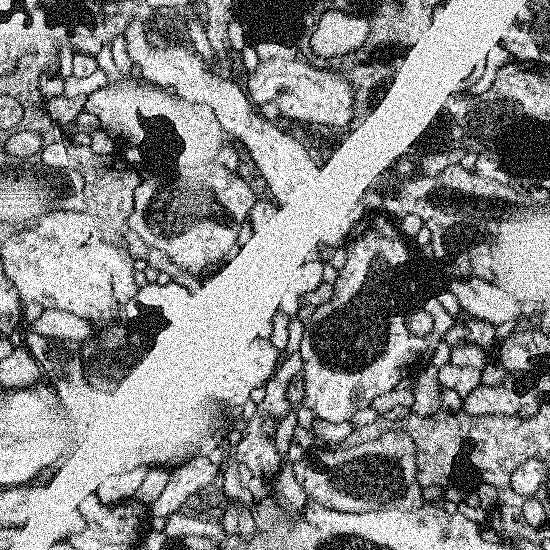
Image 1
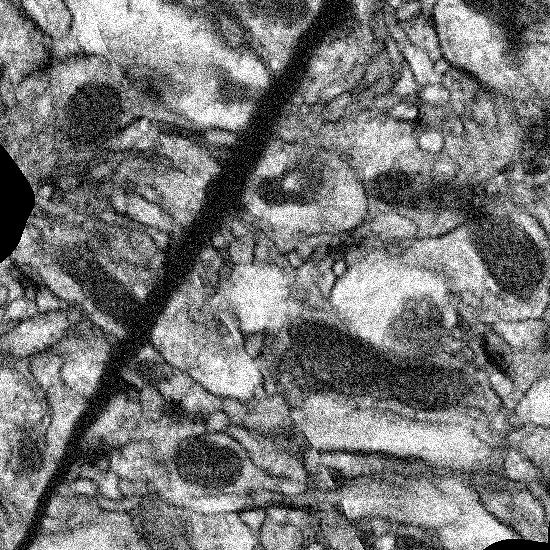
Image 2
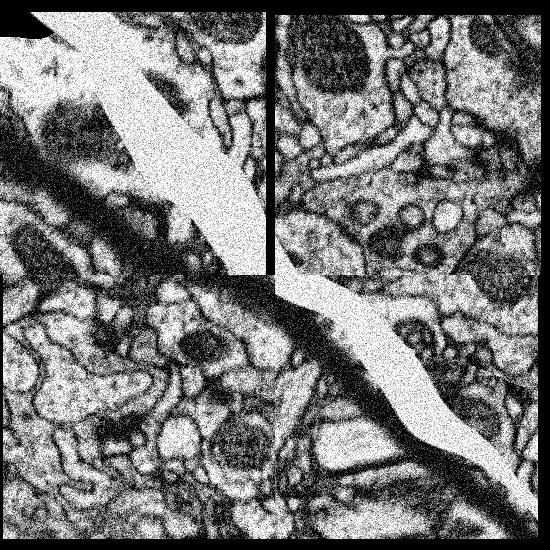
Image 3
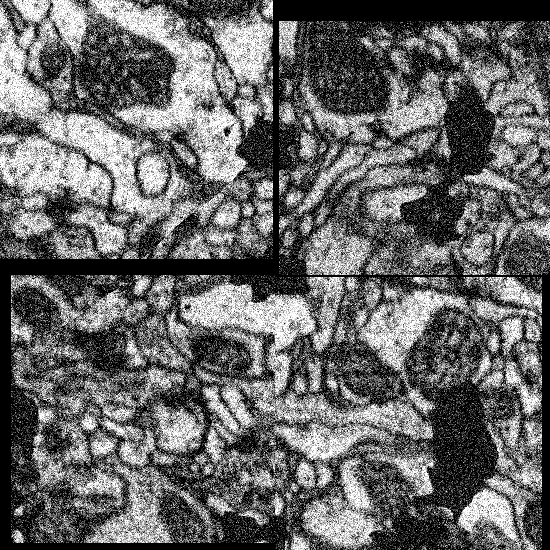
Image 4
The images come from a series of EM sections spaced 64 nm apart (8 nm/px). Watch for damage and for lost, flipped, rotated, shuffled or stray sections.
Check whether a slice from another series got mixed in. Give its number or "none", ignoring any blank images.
none

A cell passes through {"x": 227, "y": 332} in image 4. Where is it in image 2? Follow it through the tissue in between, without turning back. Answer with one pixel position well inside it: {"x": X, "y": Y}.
{"x": 138, "y": 364}

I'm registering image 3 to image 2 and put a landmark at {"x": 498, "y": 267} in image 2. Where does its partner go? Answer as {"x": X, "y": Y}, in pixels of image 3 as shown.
{"x": 492, "y": 283}

